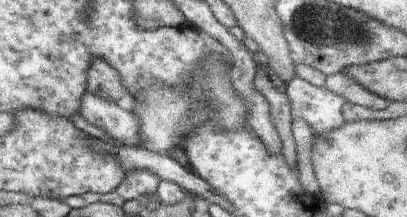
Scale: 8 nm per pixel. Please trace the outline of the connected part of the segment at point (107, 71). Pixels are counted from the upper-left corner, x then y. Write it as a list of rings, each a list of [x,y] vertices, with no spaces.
[[[95,58],[87,70],[86,90],[93,96],[117,102],[125,111],[133,110],[133,99],[127,88],[123,87],[121,76],[103,58]]]

